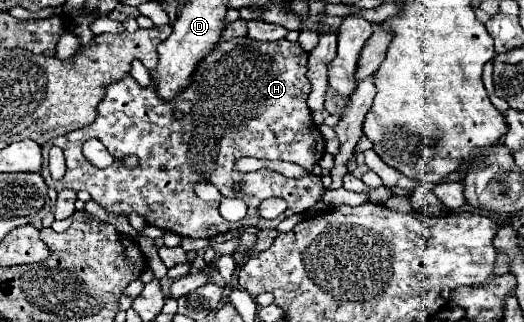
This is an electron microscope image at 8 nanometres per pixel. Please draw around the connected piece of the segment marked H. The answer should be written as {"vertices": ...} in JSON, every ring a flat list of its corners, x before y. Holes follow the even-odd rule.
{"vertices":[[249,37,241,39,231,39,231,41,221,41,213,49,213,55,203,59,197,65,197,71,193,73,193,85,189,91,183,91,177,95,177,99,169,103,161,103,157,99,157,93,153,91,153,85,149,87,139,87,137,81,127,75,125,79,113,83,107,89,107,95,97,107,97,119,93,125,71,131,67,135,55,137,49,143,43,145,43,171,41,177,45,179,47,187,55,189,57,193,63,189,73,189,81,191,85,189,93,201,97,201,105,211,117,213,117,215,129,215,129,213,139,213,149,225,161,227,165,231,183,235,183,237,215,237,219,233,227,233,239,227,251,227,257,225,261,229,275,229,283,219,303,213,311,209,315,203,321,201,323,195,323,183,321,177,315,175,305,175,301,179,287,179,281,173,273,173,269,169,259,169,255,173,235,173,233,165,241,157,257,157,257,159,279,159,279,161,289,161,297,163,303,167,307,173,311,173,313,165,325,155,325,139,319,133,317,125,313,123,311,111,307,107,307,95,311,93,311,83,307,81,307,53,299,47,299,43,289,43,287,39,281,39,277,43,253,43],[87,139,99,139,107,151,113,155,113,165,107,169,97,169,93,167,81,153,81,147],[57,145,63,149,65,155,65,177,61,181,55,181,49,173,49,149],[127,155,135,155,139,159,137,167,125,167,123,159],[197,181,211,181,217,185,223,197,237,197,243,199,247,205,247,217,229,223,221,217,219,213,219,201,207,203,201,201,193,193,193,185],[235,181,243,183,243,189,235,193,231,185],[269,197,283,197,287,201,287,209,277,217,277,219,263,219,257,215,261,199]]}

